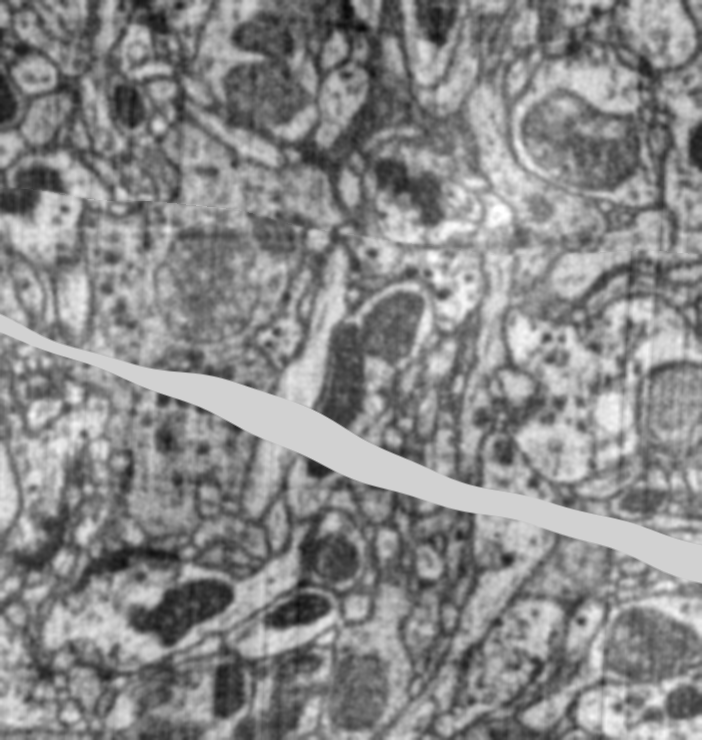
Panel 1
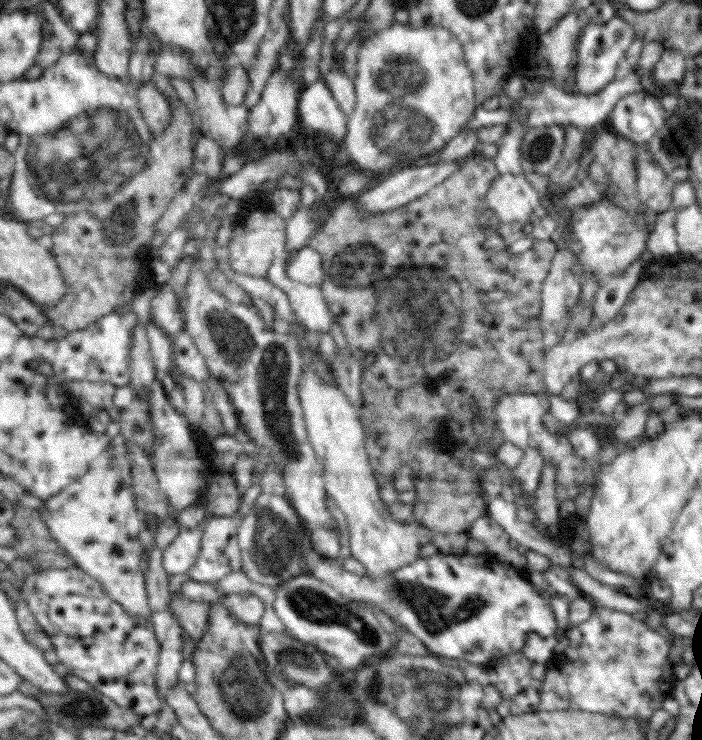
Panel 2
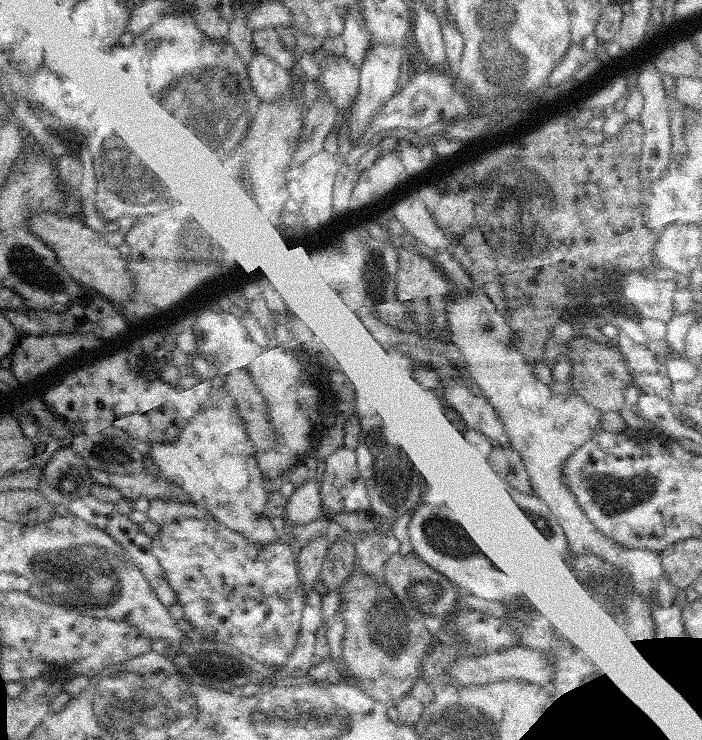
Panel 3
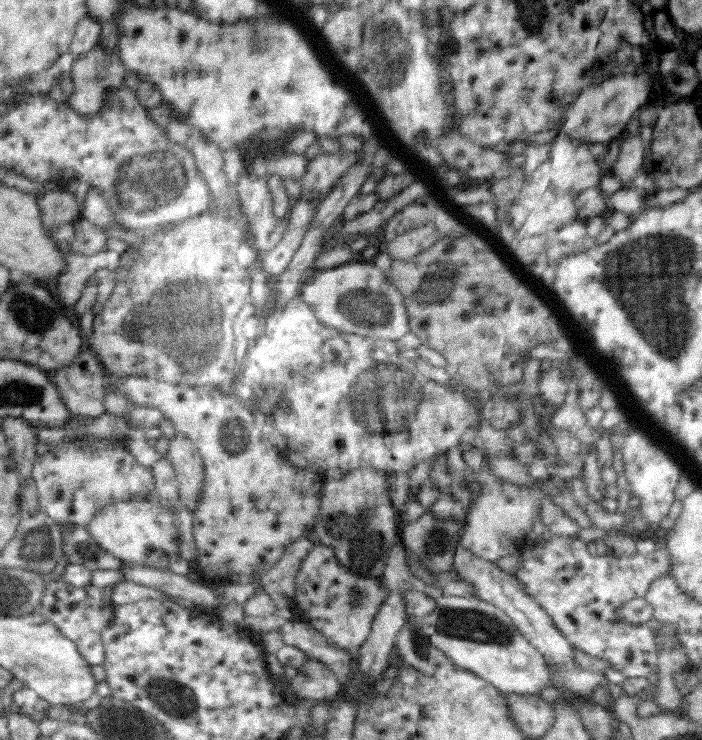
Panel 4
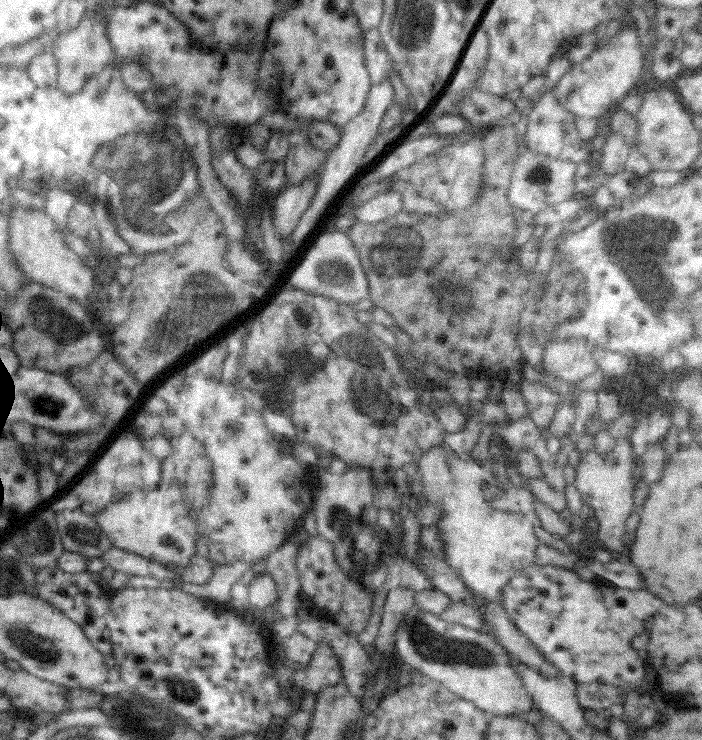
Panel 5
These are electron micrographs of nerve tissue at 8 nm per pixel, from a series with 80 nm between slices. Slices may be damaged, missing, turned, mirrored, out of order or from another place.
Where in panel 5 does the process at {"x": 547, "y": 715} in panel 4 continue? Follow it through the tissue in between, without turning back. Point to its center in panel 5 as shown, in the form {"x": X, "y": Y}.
{"x": 516, "y": 739}

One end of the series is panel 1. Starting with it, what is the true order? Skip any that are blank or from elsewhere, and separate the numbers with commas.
1, 2, 3, 5, 4

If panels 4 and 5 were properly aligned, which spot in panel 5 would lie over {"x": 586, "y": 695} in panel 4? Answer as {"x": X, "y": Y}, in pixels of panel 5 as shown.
{"x": 584, "y": 727}

